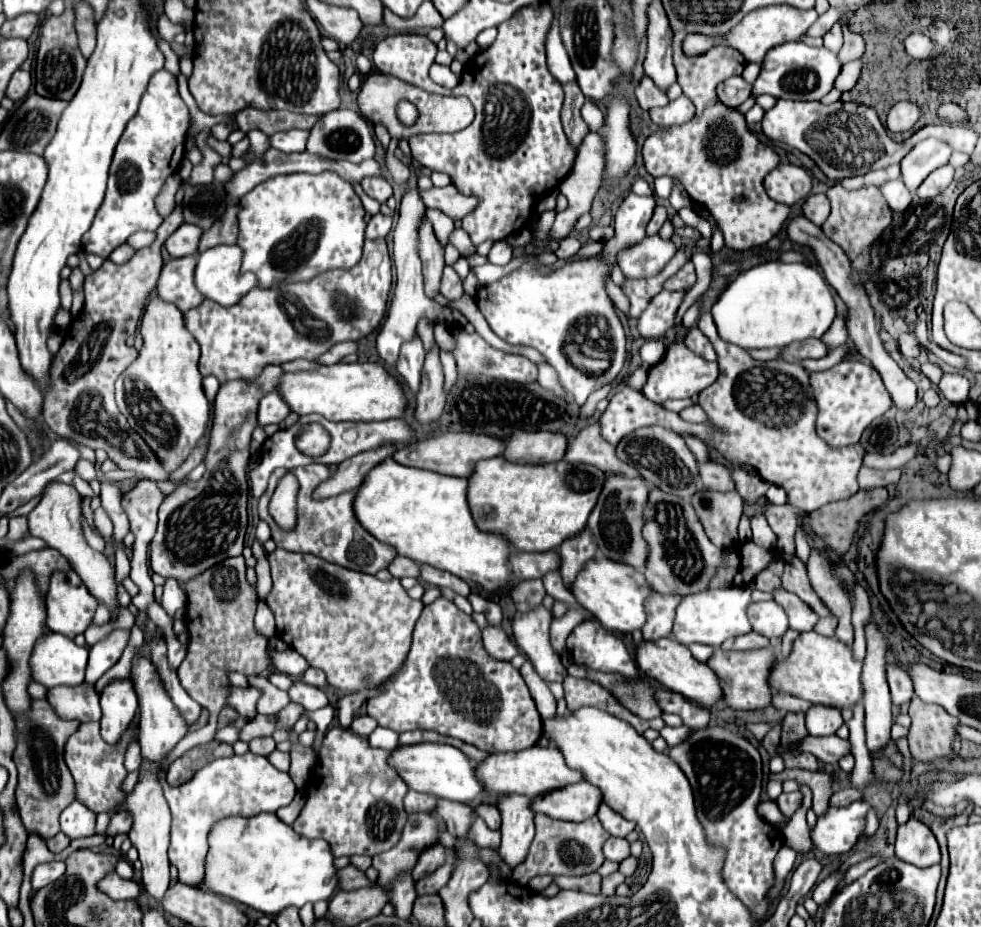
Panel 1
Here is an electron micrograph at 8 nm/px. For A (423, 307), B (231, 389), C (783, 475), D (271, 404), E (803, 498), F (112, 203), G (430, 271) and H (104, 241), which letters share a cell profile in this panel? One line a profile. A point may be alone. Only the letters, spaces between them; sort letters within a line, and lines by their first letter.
A
B
C E
D
F H
G

